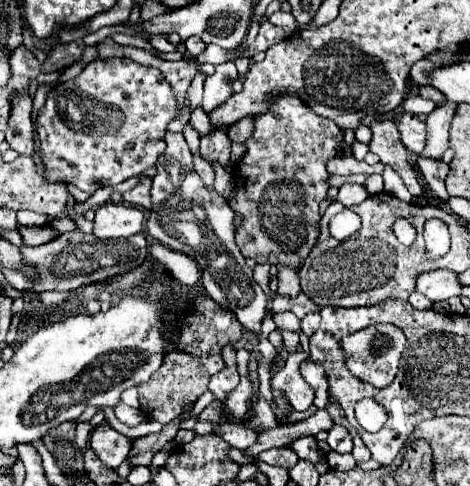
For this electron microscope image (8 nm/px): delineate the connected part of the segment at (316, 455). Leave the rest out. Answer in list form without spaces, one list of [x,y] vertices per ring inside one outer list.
[[[300,437],[290,447],[298,453],[300,459],[306,459],[310,463],[318,463],[318,461],[326,459],[326,455],[320,451],[320,447],[316,443],[316,437]]]

